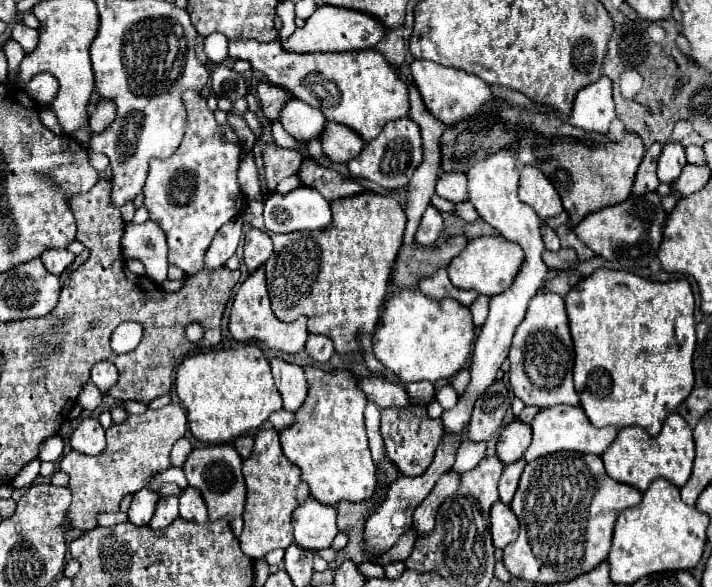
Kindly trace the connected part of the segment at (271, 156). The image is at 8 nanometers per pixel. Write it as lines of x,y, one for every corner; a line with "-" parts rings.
273,145
263,151
263,161
265,161
265,179
267,179
267,189
275,191
277,183
285,177
291,177
297,173
299,163
303,157
299,153
291,153
287,149
275,149

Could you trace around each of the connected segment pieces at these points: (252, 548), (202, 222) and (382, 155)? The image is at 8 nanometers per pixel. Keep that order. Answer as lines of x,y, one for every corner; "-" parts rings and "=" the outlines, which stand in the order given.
267,429
257,433
253,453
247,461
243,461
243,475
247,483
247,505
243,513
245,529
239,537
243,553
251,559
259,559
273,549
287,549
293,543
291,515
309,499
309,489
303,485
299,469
283,455
277,431
=
185,91
187,131
177,151
167,159
151,159
143,185
149,217
159,223
167,237
169,263
193,275
203,269
203,255
215,233
243,209
245,197
237,183
237,169
243,145
229,123
219,125
201,91
=
403,117
387,123
373,141
365,143
359,157
353,157
349,161
349,171
353,177
369,179
385,189
401,189
409,185
411,175
421,161
423,161
423,143
421,143
419,125
413,119

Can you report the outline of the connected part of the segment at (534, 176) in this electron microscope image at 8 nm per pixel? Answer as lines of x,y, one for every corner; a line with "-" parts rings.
525,165
519,179
519,199
531,205
541,219
557,217
563,211
561,197
551,185
551,181
537,167

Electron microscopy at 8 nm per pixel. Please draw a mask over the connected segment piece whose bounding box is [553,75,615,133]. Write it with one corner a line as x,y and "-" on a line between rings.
601,77
599,81
583,87
579,95
575,97
575,105
571,115
559,115
553,111
559,119
567,121
569,125
581,127
585,131
597,131
607,133
609,123
615,119
615,105
611,95
611,79

